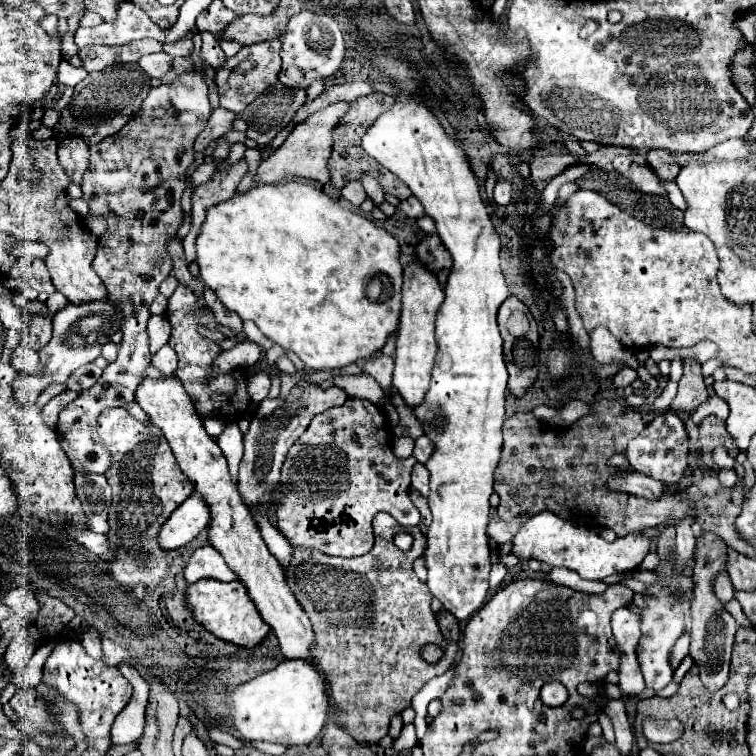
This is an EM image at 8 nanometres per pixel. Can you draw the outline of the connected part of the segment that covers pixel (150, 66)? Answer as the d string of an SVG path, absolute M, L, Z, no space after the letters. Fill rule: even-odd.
M159 51L159 53L151 53L151 55L141 57L139 65L147 75L151 75L155 79L161 79L173 67L173 59L167 53Z

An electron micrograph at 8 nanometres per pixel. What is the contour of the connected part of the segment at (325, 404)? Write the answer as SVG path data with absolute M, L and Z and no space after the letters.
M309 385L307 389L299 389L293 387L291 393L281 399L263 399L259 409L255 411L255 415L251 417L249 423L249 431L243 435L243 445L245 445L245 453L239 465L239 493L241 497L251 503L251 501L259 501L263 513L267 513L269 505L265 503L269 499L269 495L273 491L277 491L279 487L279 475L281 475L281 465L285 461L285 455L289 451L289 447L295 443L295 439L307 429L309 421L335 407L335 405L343 405L347 401L347 393L335 385L321 389L317 385Z

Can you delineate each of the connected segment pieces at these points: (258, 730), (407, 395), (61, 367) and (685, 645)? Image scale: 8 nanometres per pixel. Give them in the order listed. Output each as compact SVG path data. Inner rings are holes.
M285 659L273 671L267 671L231 693L233 725L247 741L269 741L291 745L309 745L323 729L329 709L329 685L323 673L303 659Z
M415 259L409 261L403 273L403 309L401 309L399 333L395 339L397 355L395 355L393 387L401 393L401 397L407 401L411 409L415 409L423 401L429 389L431 369L437 353L435 315L441 303L443 303L443 287L439 285L435 273L431 273L425 265L419 265Z
M95 301L95 303L85 303L85 305L79 305L79 307L67 303L53 317L53 337L51 337L49 345L45 345L39 351L39 361L41 361L39 375L37 377L27 377L27 375L21 373L21 377L17 375L17 379L13 381L15 399L21 405L31 405L51 383L65 383L67 377L75 369L95 361L101 355L101 347L105 343L109 343L111 335L117 329L121 329L121 315L119 315L119 311L115 309L113 303Z
M684 633L672 647L670 652L670 661L675 670L683 661L683 659L689 654L690 634Z

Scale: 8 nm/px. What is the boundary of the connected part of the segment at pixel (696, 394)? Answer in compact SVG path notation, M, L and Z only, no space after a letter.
M693 357L685 359L685 371L679 381L679 391L677 397L671 403L673 411L695 411L703 401L707 401L709 393L705 387L705 377L701 373L701 363Z

